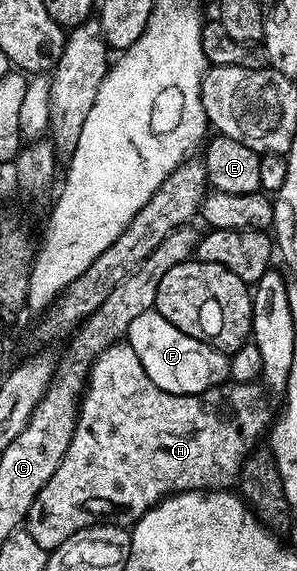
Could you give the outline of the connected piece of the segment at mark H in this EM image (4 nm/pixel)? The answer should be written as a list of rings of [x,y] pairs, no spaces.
[[[125,341],[106,347],[91,364],[87,386],[79,404],[79,420],[73,441],[53,477],[33,501],[25,520],[25,530],[49,553],[66,539],[110,521],[115,525],[133,525],[147,510],[180,491],[227,489],[239,478],[247,455],[272,426],[271,399],[258,382],[228,381],[210,387],[199,395],[174,395],[157,389],[145,373],[137,353]]]

